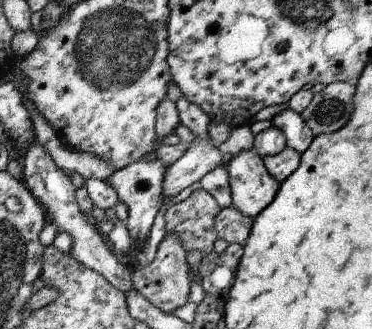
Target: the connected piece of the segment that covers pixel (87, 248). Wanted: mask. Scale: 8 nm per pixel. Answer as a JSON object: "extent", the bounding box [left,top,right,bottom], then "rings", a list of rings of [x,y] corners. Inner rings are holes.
{"extent":[21,138,132,293],"rings":[[[37,138],[27,148],[27,151],[21,160],[22,179],[26,181],[31,192],[34,193],[42,205],[48,210],[50,221],[60,232],[66,232],[71,237],[72,247],[69,249],[70,255],[74,259],[82,262],[90,269],[97,270],[105,277],[110,285],[126,293],[131,290],[132,266],[122,261],[121,257],[115,257],[115,252],[110,251],[102,239],[102,234],[97,230],[95,223],[85,217],[81,212],[80,206],[76,201],[77,189],[73,181],[52,161],[51,155],[39,144]]]}

